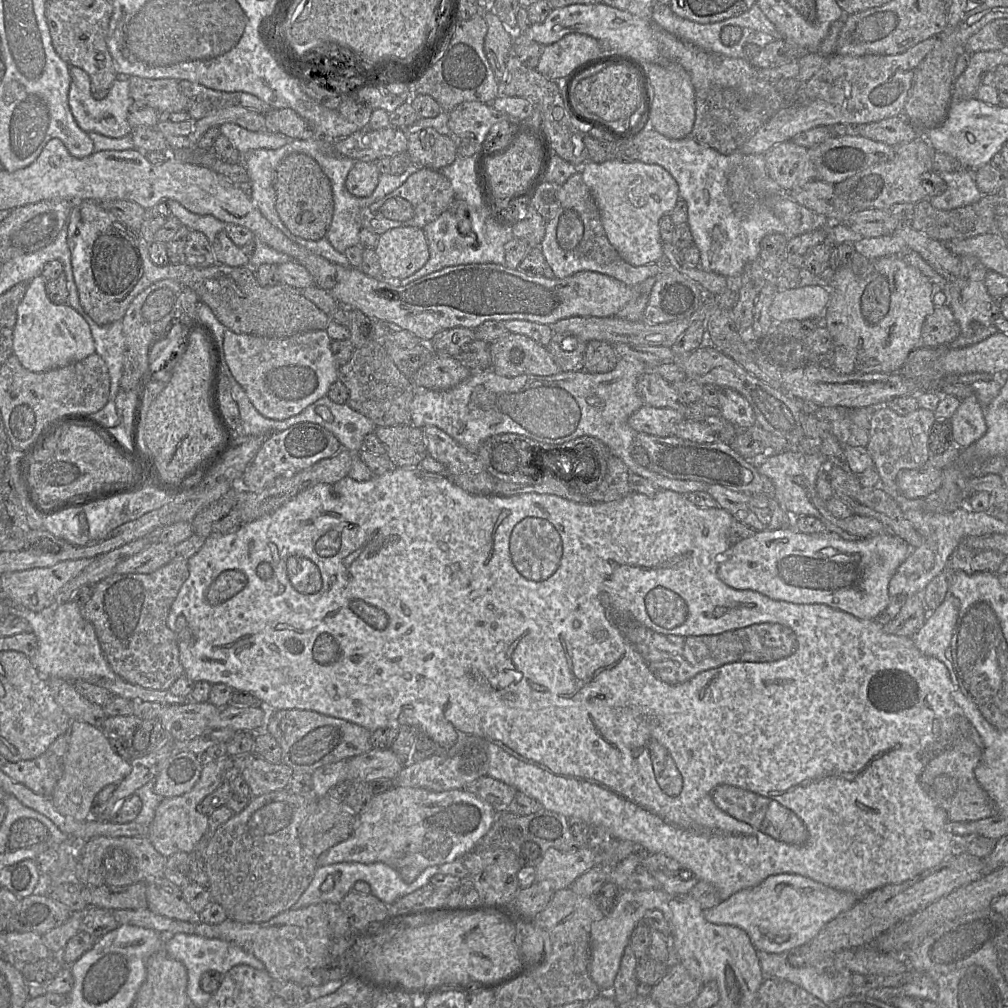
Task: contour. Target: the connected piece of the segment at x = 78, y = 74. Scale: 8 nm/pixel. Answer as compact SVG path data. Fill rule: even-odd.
M69 66L71 78L68 92L68 104L77 125L86 133L95 132L109 138L121 138L132 131L128 123L128 110L134 102L129 92L129 77L119 77L113 82L108 94L101 100L96 100L91 93L91 82L82 69Z

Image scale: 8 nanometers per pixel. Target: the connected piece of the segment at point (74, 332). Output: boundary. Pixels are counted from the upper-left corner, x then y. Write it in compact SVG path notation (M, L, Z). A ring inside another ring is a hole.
M41 275L29 282L25 296L17 308L13 331L13 354L31 372L45 372L67 366L96 353L87 322L67 303L52 303L46 294L46 283Z

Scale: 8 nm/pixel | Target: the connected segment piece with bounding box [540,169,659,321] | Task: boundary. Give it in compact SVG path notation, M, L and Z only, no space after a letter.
M579 169L561 185L559 204L555 217L547 221L545 235L540 243L543 256L555 277L562 279L580 271L593 271L615 278L633 288L633 298L615 316L629 321L643 320L650 294L639 294L639 285L657 276L659 264L633 266L620 257L606 236L596 201Z

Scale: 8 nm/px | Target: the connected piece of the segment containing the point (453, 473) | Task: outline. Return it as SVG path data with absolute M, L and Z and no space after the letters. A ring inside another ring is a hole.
M436 426L423 428L428 455L445 467L445 474L457 486L473 495L494 495L493 477L485 470L477 453L469 452Z

